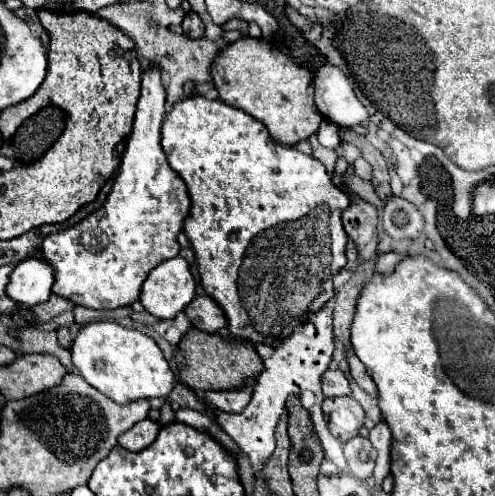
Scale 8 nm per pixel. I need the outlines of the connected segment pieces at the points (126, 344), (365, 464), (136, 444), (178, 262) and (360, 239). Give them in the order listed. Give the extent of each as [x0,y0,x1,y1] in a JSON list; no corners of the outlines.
[[73,321,175,403],[345,437,377,479],[119,419,161,451],[141,257,195,319],[343,195,379,259]]

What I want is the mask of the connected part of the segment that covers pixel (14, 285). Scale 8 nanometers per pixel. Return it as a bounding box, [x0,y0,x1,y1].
[7,249,53,307]

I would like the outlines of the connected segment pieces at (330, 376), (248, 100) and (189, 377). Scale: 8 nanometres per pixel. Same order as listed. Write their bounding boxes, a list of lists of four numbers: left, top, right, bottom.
[[323,371,351,397],[211,23,323,145],[175,327,263,391]]

